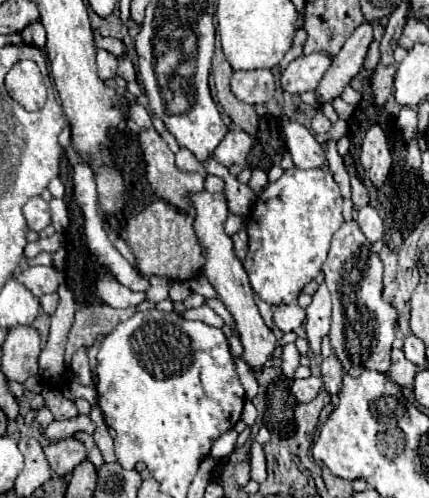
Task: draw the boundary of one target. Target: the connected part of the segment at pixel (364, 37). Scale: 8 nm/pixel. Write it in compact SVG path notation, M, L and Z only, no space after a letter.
M364 21L346 41L346 45L340 49L340 53L334 57L334 63L330 65L328 73L320 81L316 95L322 103L336 99L342 89L350 83L350 79L362 69L366 53L370 43L374 41L374 27L372 23Z

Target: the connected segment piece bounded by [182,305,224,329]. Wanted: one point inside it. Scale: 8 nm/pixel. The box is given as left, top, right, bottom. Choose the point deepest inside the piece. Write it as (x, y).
(205, 314)

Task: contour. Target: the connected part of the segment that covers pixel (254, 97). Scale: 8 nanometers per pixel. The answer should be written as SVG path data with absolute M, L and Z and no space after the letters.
M236 71L232 77L232 93L244 103L266 103L274 97L276 83L272 71Z

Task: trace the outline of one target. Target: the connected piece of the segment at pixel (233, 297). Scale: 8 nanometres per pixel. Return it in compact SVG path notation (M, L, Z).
M208 175L206 183L204 183L204 193L200 195L192 195L192 205L196 207L196 235L204 247L206 253L206 265L204 265L204 275L208 277L208 281L214 285L214 289L218 291L222 303L226 305L226 309L232 313L238 333L240 333L240 341L244 347L244 355L242 359L252 367L252 369L262 369L262 365L272 357L272 351L276 349L276 337L274 333L266 327L264 319L258 313L258 307L252 299L254 291L250 287L248 275L242 267L242 261L234 255L232 249L232 239L224 233L224 221L228 217L228 205L226 205L226 197L224 197L224 181L220 177Z

